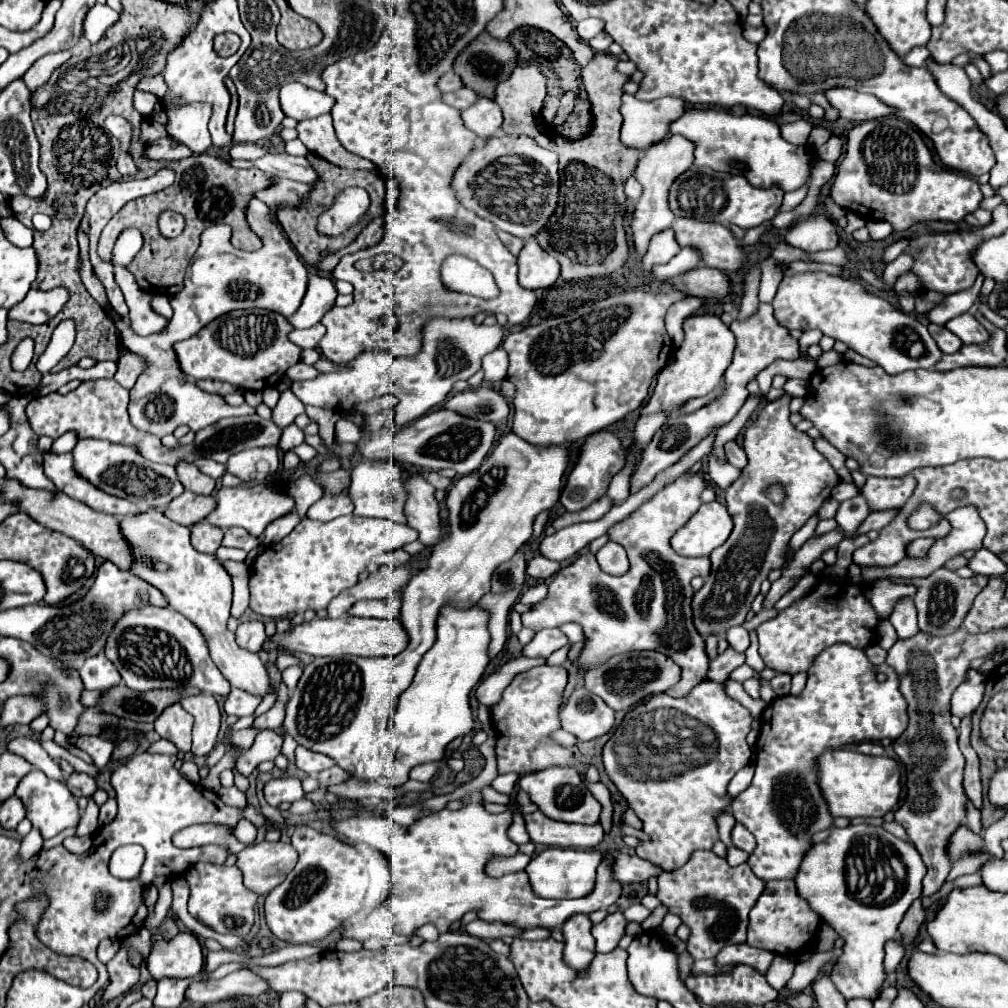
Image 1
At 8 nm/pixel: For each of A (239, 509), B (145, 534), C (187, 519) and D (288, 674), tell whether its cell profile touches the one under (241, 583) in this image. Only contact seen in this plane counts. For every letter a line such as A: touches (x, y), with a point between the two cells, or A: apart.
A: apart
B: touches (230, 582)
C: apart
D: apart

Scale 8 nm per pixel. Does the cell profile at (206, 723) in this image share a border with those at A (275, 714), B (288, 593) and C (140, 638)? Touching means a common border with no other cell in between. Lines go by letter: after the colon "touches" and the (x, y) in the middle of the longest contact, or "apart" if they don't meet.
A: apart
B: apart
C: touches (205, 692)

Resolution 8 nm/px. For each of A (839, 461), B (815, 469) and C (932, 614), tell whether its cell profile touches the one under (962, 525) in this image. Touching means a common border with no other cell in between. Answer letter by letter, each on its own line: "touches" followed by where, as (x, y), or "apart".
A: apart
B: apart
C: touches (929, 574)

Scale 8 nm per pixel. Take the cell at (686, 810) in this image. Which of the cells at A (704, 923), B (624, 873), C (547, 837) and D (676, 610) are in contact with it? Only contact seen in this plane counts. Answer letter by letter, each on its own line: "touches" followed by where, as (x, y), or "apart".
A: touches (688, 859)
B: touches (649, 861)
C: apart
D: touches (688, 693)

